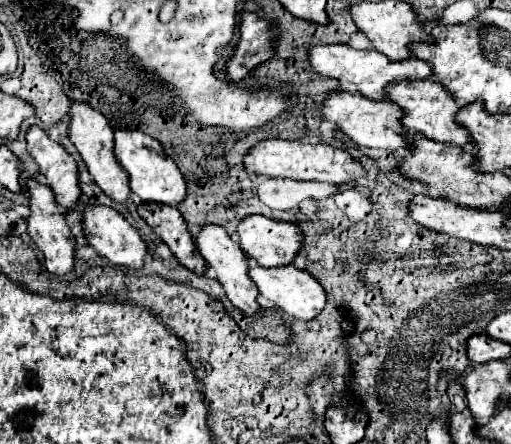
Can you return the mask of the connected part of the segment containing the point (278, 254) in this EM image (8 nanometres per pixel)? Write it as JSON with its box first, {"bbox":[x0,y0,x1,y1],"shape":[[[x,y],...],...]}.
{"bbox":[238,214,304,268],"shape":[[[260,214],[246,216],[238,224],[238,236],[242,250],[264,268],[292,264],[304,242],[298,224],[272,220]]]}

